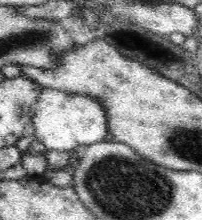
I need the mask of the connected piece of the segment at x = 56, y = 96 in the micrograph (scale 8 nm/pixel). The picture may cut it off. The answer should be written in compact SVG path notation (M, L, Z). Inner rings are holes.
M44 88L38 101L33 105L32 122L36 140L40 140L48 150L72 152L87 145L102 142L109 128L105 108L100 101L86 95L68 94L66 91Z

